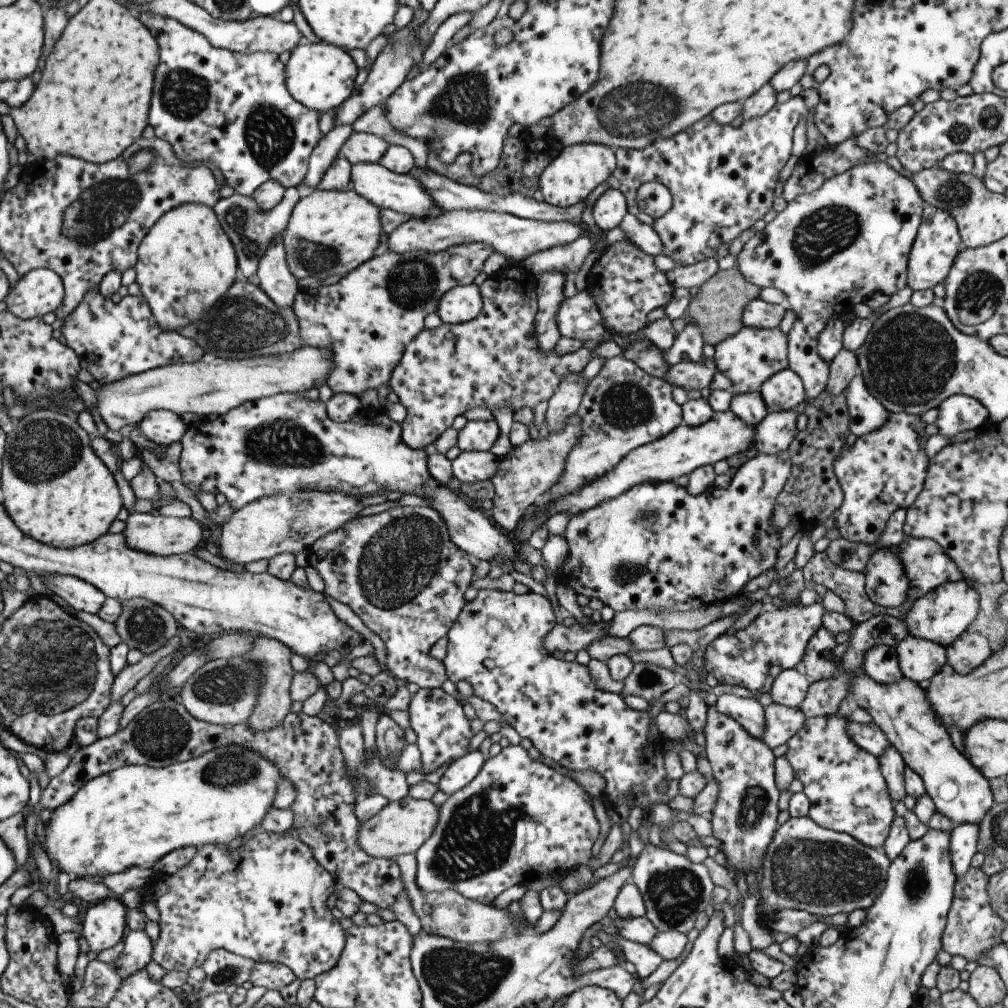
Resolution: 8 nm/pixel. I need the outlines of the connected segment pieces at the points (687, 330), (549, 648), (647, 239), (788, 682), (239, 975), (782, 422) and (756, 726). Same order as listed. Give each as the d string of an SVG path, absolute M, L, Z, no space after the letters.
M687 317L683 330L674 336L672 345L664 352L665 360L670 365L681 361L696 363L702 360L703 345L699 329Z
M599 622L587 629L582 629L577 623L569 628L563 624L555 623L546 636L543 637L543 648L550 655L555 650L576 653L578 650L584 649L591 641L605 636L602 632L604 624L603 622Z
M627 212L618 227L625 234L626 239L645 254L652 257L656 254L662 254L662 244L659 244L659 239L653 226L639 222L638 217Z
M783 669L773 680L771 688L768 690L773 703L790 709L797 708L803 698L805 698L810 682L804 673L795 669Z
M212 950L200 966L205 973L202 986L194 997L197 1001L203 997L223 993L229 984L237 987L250 977L250 970L253 966L250 958L236 955L235 953L223 950Z
M795 409L767 414L756 424L753 446L758 453L778 453L788 448L788 444L799 432L795 427Z
M723 694L711 699L714 709L725 716L736 720L745 732L753 738L762 740L764 735L764 708L757 703L756 698L749 699L735 695Z

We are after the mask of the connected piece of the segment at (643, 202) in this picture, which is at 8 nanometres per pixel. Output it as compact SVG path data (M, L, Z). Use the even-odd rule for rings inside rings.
M649 181L639 186L635 202L640 212L648 214L655 220L670 210L672 196L670 195L670 190L664 184Z

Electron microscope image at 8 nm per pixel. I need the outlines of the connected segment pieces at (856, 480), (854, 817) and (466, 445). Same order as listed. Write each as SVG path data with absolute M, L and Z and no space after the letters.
M889 413L888 417L884 420L884 423L876 428L873 432L868 432L863 436L858 436L851 445L843 445L839 454L835 457L833 463L833 472L838 482L840 491L842 492L842 500L837 509L835 509L830 516L834 520L834 528L839 532L839 536L842 539L853 541L854 543L863 543L868 545L875 545L878 542L879 535L883 532L886 522L893 515L893 512L898 511L899 509L906 509L913 504L913 501L916 499L916 496L919 494L919 491L922 489L922 484L924 483L928 458L925 455L925 441L926 437L923 435L923 428L926 424L919 419L919 414L912 415L907 413Z
M835 715L811 717L804 720L798 731L786 742L787 752L783 755L791 765L794 778L803 784L802 793L809 800L807 816L819 827L836 833L845 833L872 849L881 848L895 818L892 800L879 770L878 760L859 748L845 732L847 718Z
M493 420L467 421L459 430L456 446L460 451L489 451L498 434L498 426Z

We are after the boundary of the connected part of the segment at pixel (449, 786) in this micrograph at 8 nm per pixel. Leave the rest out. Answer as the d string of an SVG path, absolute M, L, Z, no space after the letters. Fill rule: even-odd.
M479 750L471 751L451 761L436 784L438 790L448 795L457 792L475 778L483 763L484 758Z

